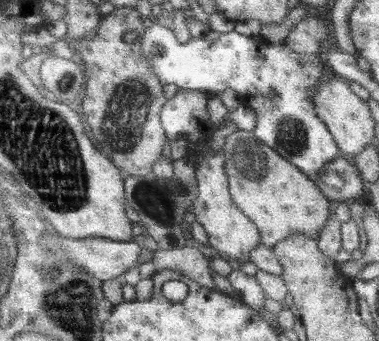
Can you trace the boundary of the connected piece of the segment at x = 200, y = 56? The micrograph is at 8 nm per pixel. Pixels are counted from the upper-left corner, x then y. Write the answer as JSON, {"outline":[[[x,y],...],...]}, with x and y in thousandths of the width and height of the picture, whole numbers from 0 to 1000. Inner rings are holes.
{"outline":[[[438,59],[380,82],[372,103],[372,158],[396,182],[404,217],[412,217],[427,243],[462,246],[470,261],[544,270],[559,282],[599,261],[615,264],[628,308],[662,317],[673,334],[673,367],[662,381],[673,405],[718,434],[826,534],[860,475],[900,455],[876,399],[826,328],[823,282],[834,273],[834,258],[860,235],[858,199],[834,161],[784,158],[755,141],[752,129],[710,132],[683,103],[641,106],[620,91],[594,100],[546,91],[522,111],[504,111],[488,129],[472,129]],[[409,129],[430,141],[425,164],[409,167],[404,158]]]}

